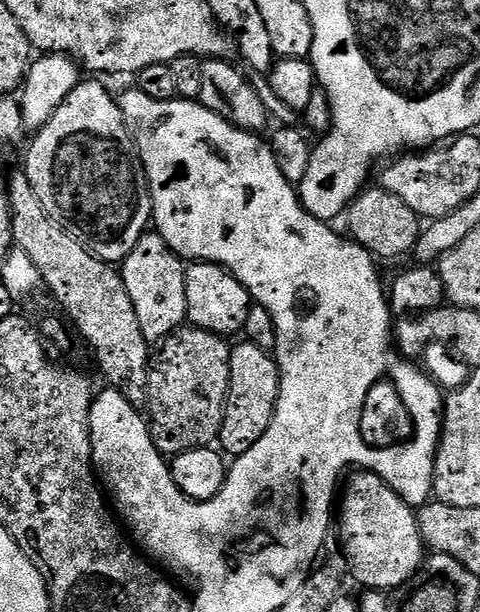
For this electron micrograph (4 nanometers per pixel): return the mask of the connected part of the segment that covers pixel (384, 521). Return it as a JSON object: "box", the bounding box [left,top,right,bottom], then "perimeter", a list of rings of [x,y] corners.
{"box":[338,469,426,592],"perimeter":[[[360,469],[355,473],[349,474],[347,476],[346,482],[342,487],[342,495],[344,491],[344,500],[339,500],[338,503],[338,523],[340,519],[340,536],[338,536],[339,542],[342,544],[342,550],[346,558],[348,559],[348,570],[350,572],[351,578],[354,580],[357,579],[358,582],[361,583],[361,588],[371,589],[373,591],[387,591],[391,592],[393,589],[400,589],[396,587],[400,587],[409,582],[412,576],[416,574],[417,571],[420,570],[422,566],[422,560],[426,555],[426,548],[424,546],[424,540],[420,538],[420,526],[418,525],[418,521],[416,520],[417,512],[413,507],[410,506],[406,501],[402,501],[402,497],[398,497],[398,493],[394,493],[394,489],[390,489],[390,485],[386,485],[386,481],[382,481],[382,477],[378,477],[370,470]]]}

